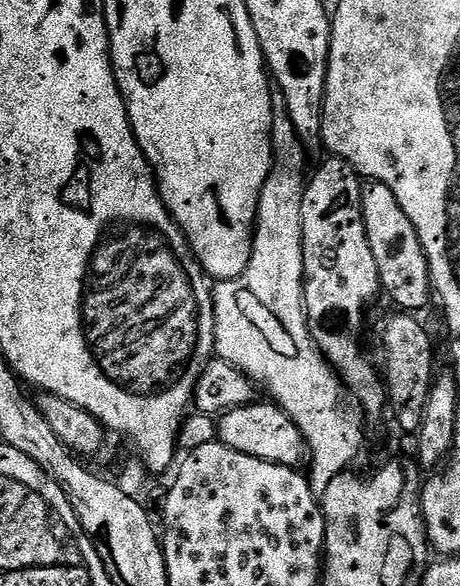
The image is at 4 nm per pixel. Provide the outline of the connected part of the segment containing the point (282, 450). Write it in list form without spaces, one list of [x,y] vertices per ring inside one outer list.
[[[254,402],[232,408],[217,420],[217,440],[231,450],[239,450],[239,454],[251,454],[251,458],[259,458],[263,462],[271,462],[279,466],[297,468],[306,459],[307,449],[301,431],[291,422],[291,418],[272,402]]]

